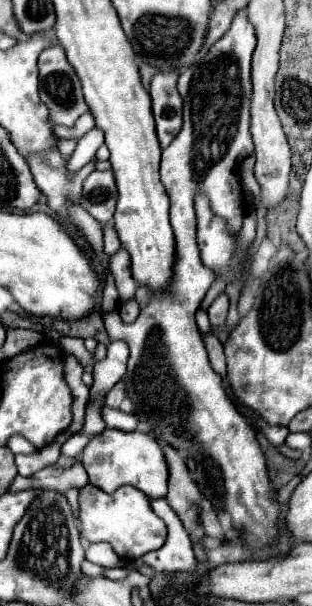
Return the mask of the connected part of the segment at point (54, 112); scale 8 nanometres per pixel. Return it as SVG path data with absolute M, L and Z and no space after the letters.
M51 45L51 49L45 49L39 55L39 97L47 105L49 119L55 125L73 127L75 121L89 109L85 99L83 99L79 77L75 73L75 69L69 65L61 45Z

